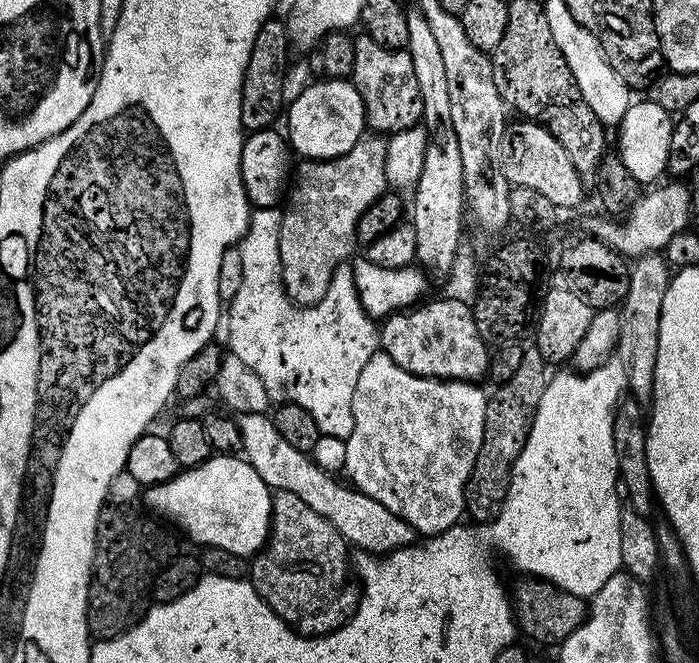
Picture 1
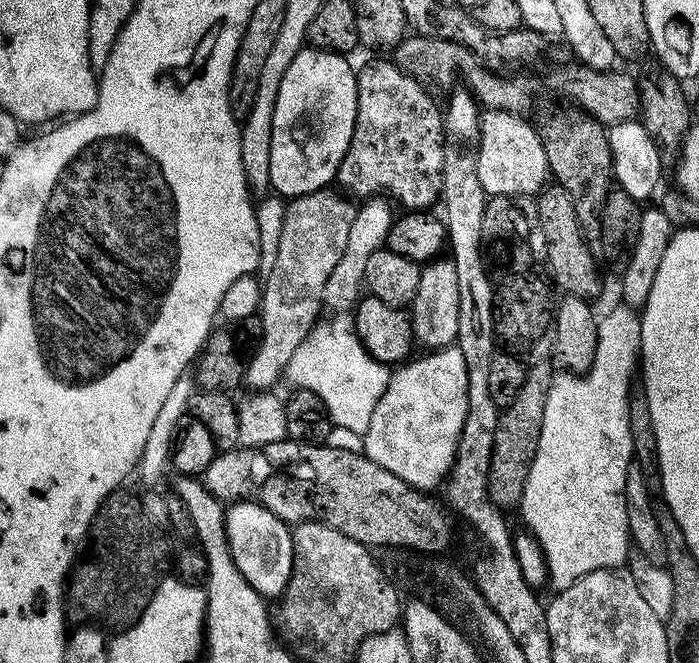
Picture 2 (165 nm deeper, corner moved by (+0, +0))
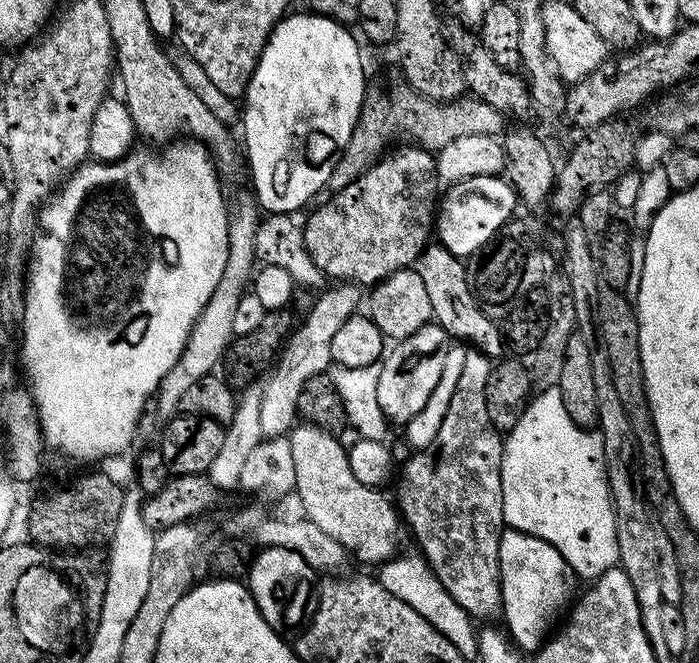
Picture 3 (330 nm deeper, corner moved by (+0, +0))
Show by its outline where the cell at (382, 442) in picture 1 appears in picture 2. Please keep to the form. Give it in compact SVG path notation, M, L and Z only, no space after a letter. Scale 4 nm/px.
M437 348L420 355L424 356L418 357L417 360L409 359L389 375L386 390L382 398L378 398L378 406L374 406L370 426L362 433L363 453L374 462L378 462L382 470L398 474L398 478L402 478L402 482L406 482L411 488L432 490L428 488L434 487L435 484L436 487L443 485L448 473L452 471L452 464L456 461L456 444L460 441L462 426L466 422L468 379L466 358L462 358L460 348Z

